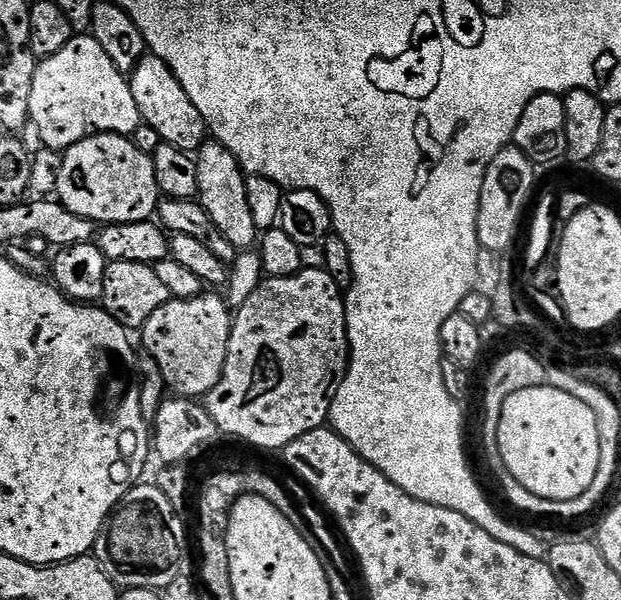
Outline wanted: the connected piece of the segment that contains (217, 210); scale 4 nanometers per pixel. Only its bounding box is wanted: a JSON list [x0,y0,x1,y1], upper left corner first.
[196,141,260,249]

